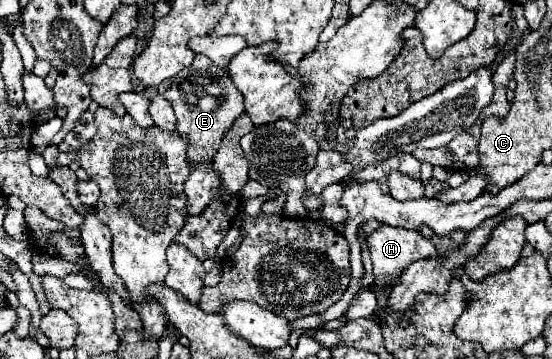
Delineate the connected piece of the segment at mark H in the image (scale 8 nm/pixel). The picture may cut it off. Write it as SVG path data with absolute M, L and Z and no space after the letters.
M381 225L377 231L373 231L369 235L369 251L371 251L371 261L373 261L373 283L389 289L395 287L399 283L399 277L403 273L403 269L407 269L413 261L417 259L431 259L431 257L439 257L437 249L433 247L433 243L429 239L425 239L419 231L409 231L403 227L389 227L389 225Z

